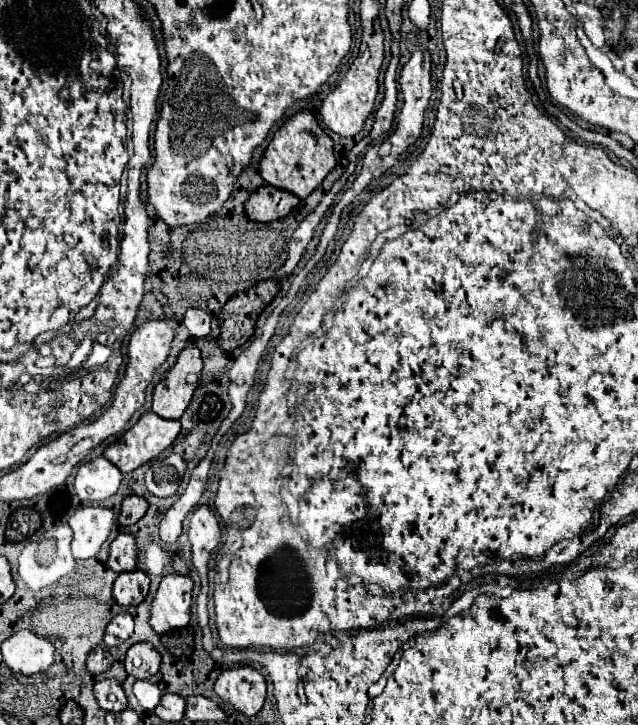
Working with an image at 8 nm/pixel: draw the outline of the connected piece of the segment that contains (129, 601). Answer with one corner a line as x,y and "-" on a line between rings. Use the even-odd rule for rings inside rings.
130,571
130,573
120,573
114,581
114,591
112,599
118,605
138,605
146,593
148,593
150,579
144,571

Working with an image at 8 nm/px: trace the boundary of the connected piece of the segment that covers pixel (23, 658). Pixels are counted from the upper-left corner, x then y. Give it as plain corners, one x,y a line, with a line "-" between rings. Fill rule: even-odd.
18,631
2,643
2,657
14,673
34,675
52,665
54,647
32,631

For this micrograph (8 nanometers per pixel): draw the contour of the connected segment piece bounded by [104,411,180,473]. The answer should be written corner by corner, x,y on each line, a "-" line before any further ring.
148,411
140,421
126,431
118,441
104,449
104,457
112,461
122,473
130,473
146,461
158,457
180,433
180,423
174,419
162,419

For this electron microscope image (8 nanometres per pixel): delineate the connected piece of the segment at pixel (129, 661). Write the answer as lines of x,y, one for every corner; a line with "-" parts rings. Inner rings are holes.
138,643
128,649
124,665
126,673
134,679
150,679
160,667
160,655
148,643

